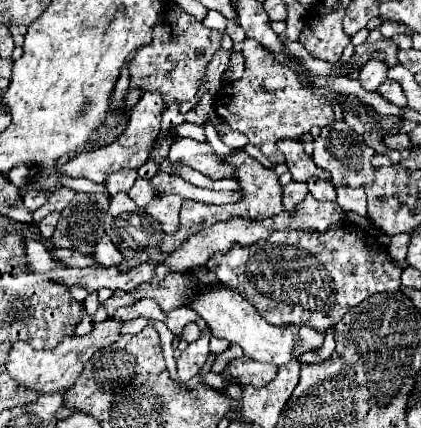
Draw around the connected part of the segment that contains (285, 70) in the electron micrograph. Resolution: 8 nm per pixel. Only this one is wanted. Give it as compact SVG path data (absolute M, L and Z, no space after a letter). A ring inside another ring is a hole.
M244 40L242 54L245 56L245 72L239 80L223 84L223 88L215 94L215 114L233 130L243 132L249 142L274 164L281 164L285 159L282 153L275 154L277 140L301 140L301 136L311 132L313 126L331 126L335 122L335 114L329 104L319 100L319 96L311 96L307 88L303 90L297 74L289 66L277 62L275 56L268 52L256 40Z

